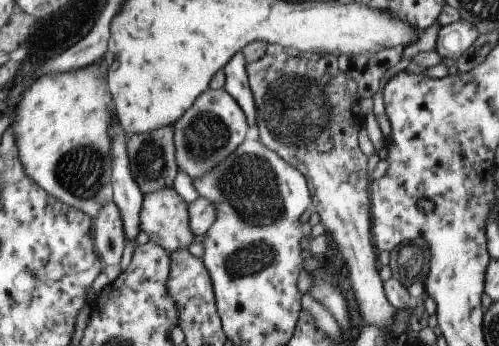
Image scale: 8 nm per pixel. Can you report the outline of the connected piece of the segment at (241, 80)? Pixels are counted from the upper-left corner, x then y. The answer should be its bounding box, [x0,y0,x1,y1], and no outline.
[223,52,257,128]

